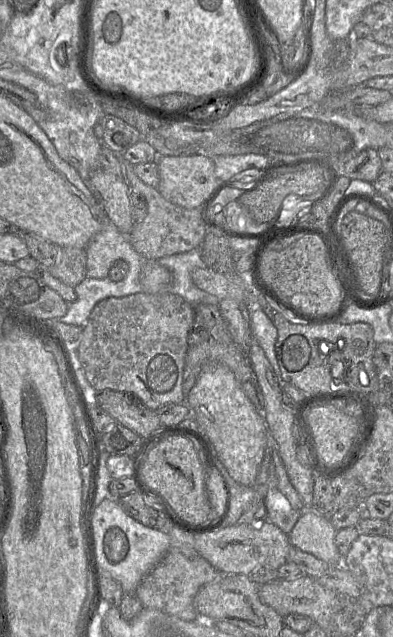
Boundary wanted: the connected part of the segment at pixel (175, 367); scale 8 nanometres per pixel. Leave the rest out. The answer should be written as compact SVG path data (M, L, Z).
M140 292L124 297L109 297L99 301L90 313L87 322L82 328L81 338L75 345L77 358L85 371L85 377L91 387L97 392L103 390L114 390L134 395L145 407L156 411L169 403L185 403L186 396L183 393L183 375L188 350L188 337L195 320L195 308L178 294L172 292L159 292L149 294Z

